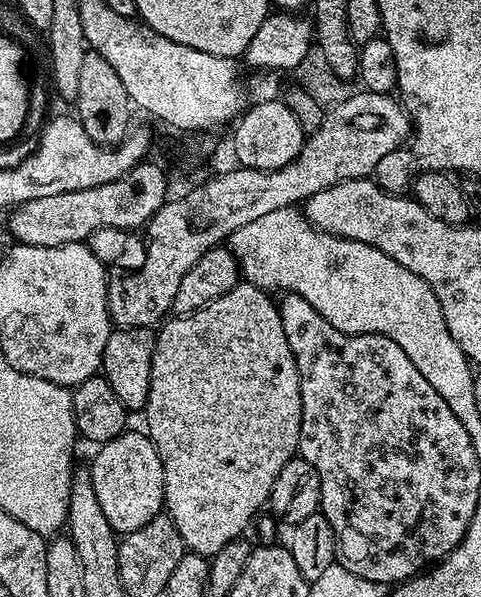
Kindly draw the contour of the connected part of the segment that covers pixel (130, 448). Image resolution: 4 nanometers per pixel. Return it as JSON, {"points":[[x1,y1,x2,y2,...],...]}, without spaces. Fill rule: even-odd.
{"points":[[126,432,104,443,88,467,103,516,107,516,107,524,111,524,118,536,143,528,143,524,162,513,165,505,163,464,159,460,159,452,148,433,140,433]]}

